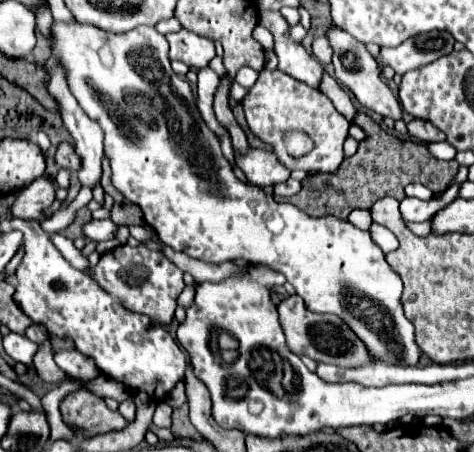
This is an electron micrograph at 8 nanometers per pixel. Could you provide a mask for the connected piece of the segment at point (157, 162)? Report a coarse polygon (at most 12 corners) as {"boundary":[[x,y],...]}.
{"boundary":[[54,22],[114,188],[164,244],[278,270],[418,366],[370,232],[240,182],[166,38]]}

